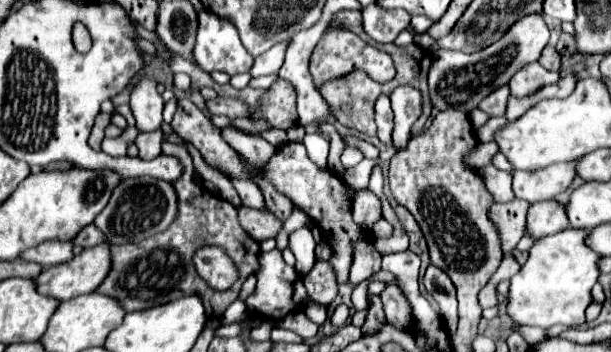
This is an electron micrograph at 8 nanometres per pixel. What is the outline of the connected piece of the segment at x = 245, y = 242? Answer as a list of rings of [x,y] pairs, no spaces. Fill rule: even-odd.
[[[164,141],[162,143],[162,153],[164,155],[174,155],[182,163],[186,163],[186,173],[178,183],[174,183],[174,189],[178,191],[180,199],[180,213],[174,225],[164,231],[162,235],[154,235],[150,239],[144,239],[138,245],[112,245],[112,263],[114,269],[110,275],[104,279],[102,287],[98,287],[98,293],[110,295],[118,299],[126,311],[142,311],[146,307],[162,305],[170,299],[176,299],[176,291],[180,295],[190,295],[198,293],[202,295],[206,315],[208,317],[220,317],[228,305],[238,297],[240,287],[248,275],[258,273],[260,263],[258,263],[258,253],[260,253],[260,243],[252,239],[242,225],[238,223],[238,213],[232,203],[222,199],[220,195],[212,195],[206,187],[194,185],[192,183],[192,157],[186,151],[184,145]],[[204,245],[220,245],[228,251],[228,255],[234,259],[234,263],[240,269],[240,281],[236,281],[228,291],[216,291],[198,275],[194,265],[192,265],[192,255],[196,249]]]

